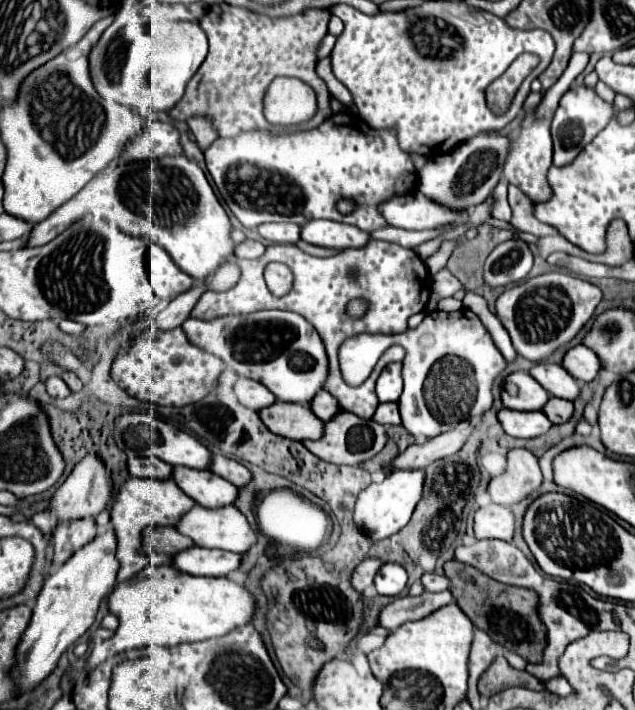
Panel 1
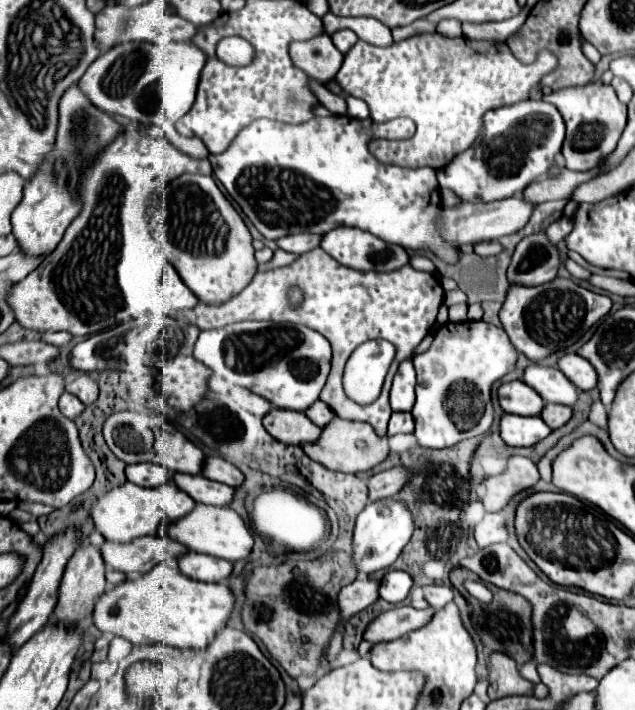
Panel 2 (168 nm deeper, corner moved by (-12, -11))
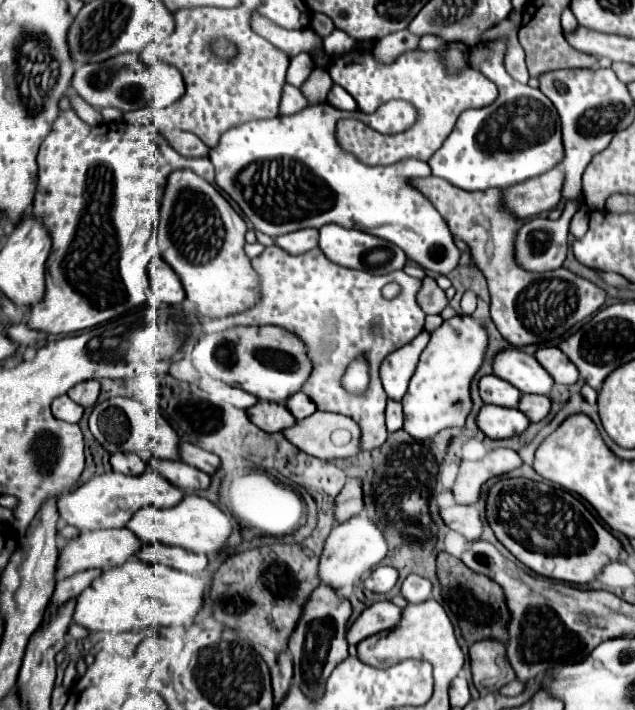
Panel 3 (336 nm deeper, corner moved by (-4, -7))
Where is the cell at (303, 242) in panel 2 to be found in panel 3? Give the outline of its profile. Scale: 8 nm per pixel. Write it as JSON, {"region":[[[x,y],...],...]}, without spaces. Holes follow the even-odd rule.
{"region":[[[300,229],[296,233],[280,235],[280,237],[276,237],[276,245],[292,255],[306,253],[306,251],[318,247],[318,229]]]}

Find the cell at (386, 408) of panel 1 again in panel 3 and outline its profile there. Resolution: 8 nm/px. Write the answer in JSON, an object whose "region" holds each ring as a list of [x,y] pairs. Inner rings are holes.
{"region":[[[388,399],[386,405],[387,430],[392,433],[392,431],[398,431],[398,429],[402,429],[402,421],[404,421],[404,415],[402,415],[401,402]]]}

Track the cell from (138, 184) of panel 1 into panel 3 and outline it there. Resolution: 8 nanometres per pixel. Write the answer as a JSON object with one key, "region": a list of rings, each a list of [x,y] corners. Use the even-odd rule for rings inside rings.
{"region":[[[180,169],[174,171],[168,177],[166,191],[160,201],[160,219],[156,227],[156,241],[160,247],[162,257],[166,263],[178,273],[186,299],[194,303],[196,311],[202,317],[208,319],[222,319],[240,311],[246,311],[248,307],[256,305],[256,287],[258,287],[258,277],[256,271],[250,265],[250,259],[244,253],[244,235],[248,227],[244,219],[232,209],[232,205],[218,193],[214,185],[198,177],[190,169]]]}

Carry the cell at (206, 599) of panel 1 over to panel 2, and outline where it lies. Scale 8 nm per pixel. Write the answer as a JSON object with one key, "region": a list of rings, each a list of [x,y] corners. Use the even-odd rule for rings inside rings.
{"region":[[[158,563],[146,575],[126,579],[122,585],[100,595],[100,599],[96,601],[94,613],[92,613],[92,621],[100,631],[124,637],[132,645],[164,643],[164,645],[170,645],[176,649],[204,649],[228,625],[230,615],[234,611],[234,603],[236,603],[236,597],[226,583],[194,581],[194,579],[182,575],[176,565]]]}

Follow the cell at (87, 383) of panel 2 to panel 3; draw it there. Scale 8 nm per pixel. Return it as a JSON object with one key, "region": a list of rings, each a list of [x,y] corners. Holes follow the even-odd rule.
{"region":[[[96,379],[78,383],[76,387],[72,387],[68,391],[68,397],[72,397],[82,407],[92,407],[98,401],[98,395],[100,395],[100,381],[96,381]]]}

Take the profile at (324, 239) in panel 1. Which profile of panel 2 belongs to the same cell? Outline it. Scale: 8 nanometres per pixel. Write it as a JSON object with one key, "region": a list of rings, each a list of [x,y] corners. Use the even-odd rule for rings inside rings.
{"region":[[[336,227],[334,231],[328,231],[322,237],[320,247],[330,257],[334,257],[338,263],[342,263],[346,267],[352,267],[352,269],[360,269],[360,271],[370,271],[370,269],[374,269],[374,271],[394,271],[394,269],[408,263],[408,253],[402,251],[400,245],[386,243],[386,241],[366,233],[366,231],[352,229],[352,227]]]}

